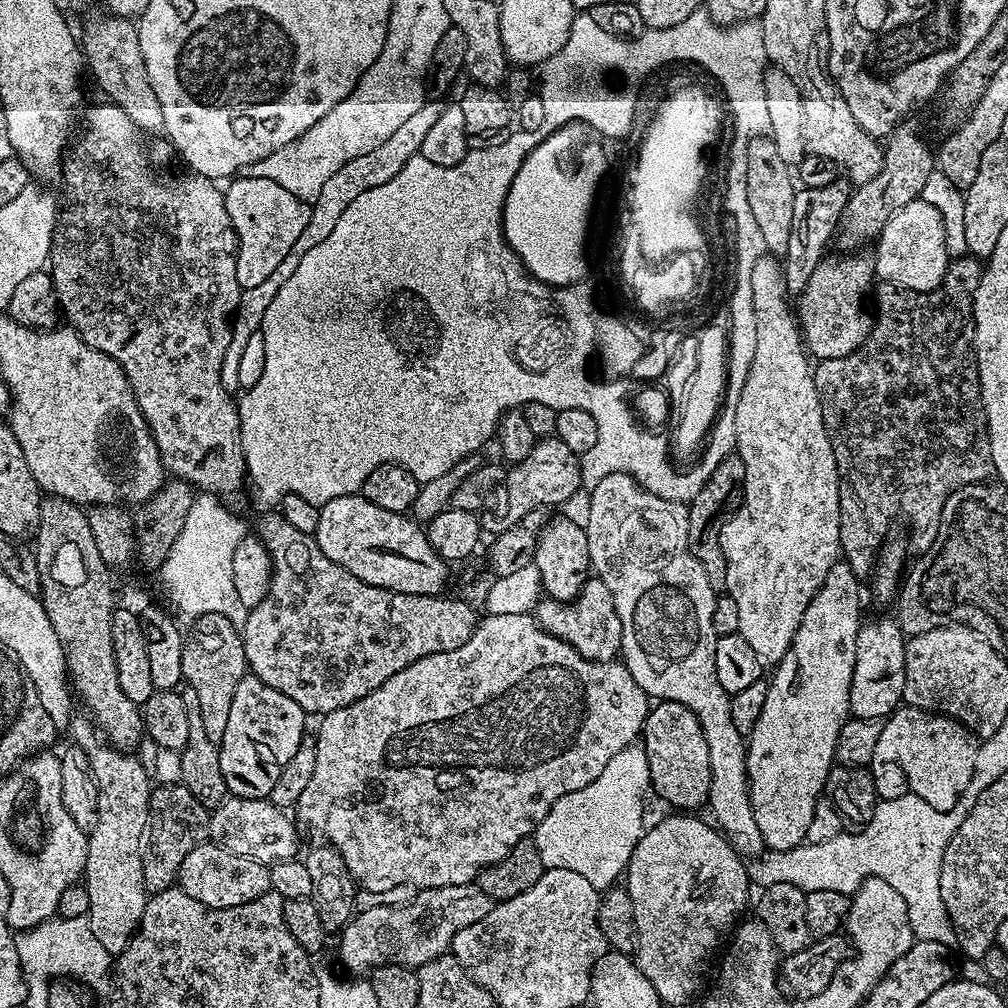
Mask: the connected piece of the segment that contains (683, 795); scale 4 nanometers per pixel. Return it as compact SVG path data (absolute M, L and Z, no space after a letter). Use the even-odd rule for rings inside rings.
M678 702L653 703L644 719L642 747L650 766L650 788L676 810L700 810L710 794L710 750L698 718Z

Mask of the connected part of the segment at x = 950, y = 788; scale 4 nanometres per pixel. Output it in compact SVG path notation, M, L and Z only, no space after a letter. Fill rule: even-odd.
M901 706L883 721L882 734L878 734L878 743L874 746L870 771L877 797L880 800L889 800L911 794L930 802L934 810L950 812L961 803L960 799L968 792L974 778L979 749L977 736L965 724L939 712L929 712L927 708Z

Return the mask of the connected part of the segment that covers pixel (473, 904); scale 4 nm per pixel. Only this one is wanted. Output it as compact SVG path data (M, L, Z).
M476 884L462 886L444 886L425 888L417 891L409 904L388 904L381 902L373 908L357 911L348 925L339 933L340 960L352 974L368 974L373 968L381 968L384 964L401 964L407 968L418 970L426 962L445 955L452 947L454 934L458 930L466 930L466 926L474 926L490 914L493 900Z

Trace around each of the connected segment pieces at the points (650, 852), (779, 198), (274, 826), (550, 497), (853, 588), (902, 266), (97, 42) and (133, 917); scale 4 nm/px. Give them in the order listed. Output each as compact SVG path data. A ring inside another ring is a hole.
M696 814L672 815L676 816L668 816L665 820L658 821L653 828L651 825L641 835L640 841L634 846L634 854L630 858L626 869L626 887L630 894L630 902L634 906L634 918L636 919L636 927L634 929L634 959L636 965L642 970L642 974L646 974L646 978L650 978L650 986L654 986L654 990L658 994L661 1003L666 1006L668 1004L684 1004L700 987L702 987L701 989L705 987L704 975L708 972L708 963L711 962L712 955L716 952L716 947L718 947L718 952L721 945L725 943L726 937L737 927L738 921L745 915L745 913L743 914L744 903L748 900L748 888L750 889L748 869L745 861L742 859L741 853L729 843L727 836L720 828L713 826L707 819L705 819L706 821L699 820L696 817L699 815Z
M762 135L748 143L743 175L746 178L746 211L754 214L754 222L758 222L758 234L762 234L765 249L771 255L783 258L790 243L790 222L794 222L794 198L798 191L793 169L782 162L771 138Z
M229 795L215 808L208 818L208 834L211 843L230 850L242 858L250 858L259 864L274 865L297 855L296 847L300 836L296 833L298 824L285 809L274 806L271 799L251 800ZM289 816L289 817L288 817Z
M556 435L537 439L536 445L522 458L522 462L507 469L502 485L504 508L509 521L520 522L530 510L538 507L551 509L554 504L564 504L582 488L580 478L580 456L566 446Z
M838 562L834 566L830 566L830 574L826 574L826 582L822 582L818 594L814 594L810 606L806 606L806 614L802 614L802 622L794 634L790 650L784 655L784 659L775 665L773 672L776 673L770 676L766 706L762 706L762 715L758 717L758 726L754 726L752 733L746 737L748 746L748 793L754 810L754 822L758 822L758 830L764 839L765 849L774 852L785 852L791 848L797 848L797 846L807 841L810 818L814 816L814 806L816 801L821 799L824 792L824 783L828 777L828 772L834 767L840 731L844 723L850 719L850 682L856 665L856 639L862 623L862 615L860 616L860 584L862 584L861 577L853 574L846 562Z
M921 198L902 206L890 222L881 230L880 235L874 240L876 252L874 251L874 263L876 275L885 284L892 284L896 288L905 288L915 292L929 292L934 290L944 281L944 276L949 270L948 261L948 232L944 229L944 216L928 201L928 198Z
M107 11L96 12L84 24L82 56L86 68L92 71L96 84L105 92L107 99L116 104L134 122L141 133L163 133L162 106L154 95L154 86L146 78L146 62L142 58L142 42L138 42L137 25L129 17L113 16Z
M73 715L70 721L71 732L71 743L78 745L86 754L98 790L98 826L90 830L88 857L82 877L82 885L89 892L86 919L94 938L98 938L98 943L115 958L126 950L130 938L136 933L149 898L149 893L144 891L142 862L148 831L148 795L152 792L153 785L150 783L150 772L142 766L140 757L131 751L112 747L100 735L96 725L87 715Z

